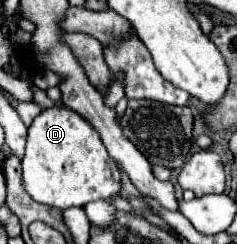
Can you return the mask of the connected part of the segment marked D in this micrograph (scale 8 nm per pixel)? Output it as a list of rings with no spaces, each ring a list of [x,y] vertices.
[[[66,107],[42,111],[28,127],[26,153],[22,157],[24,189],[42,205],[56,209],[84,207],[90,201],[120,193],[120,173],[98,133],[78,113]]]

